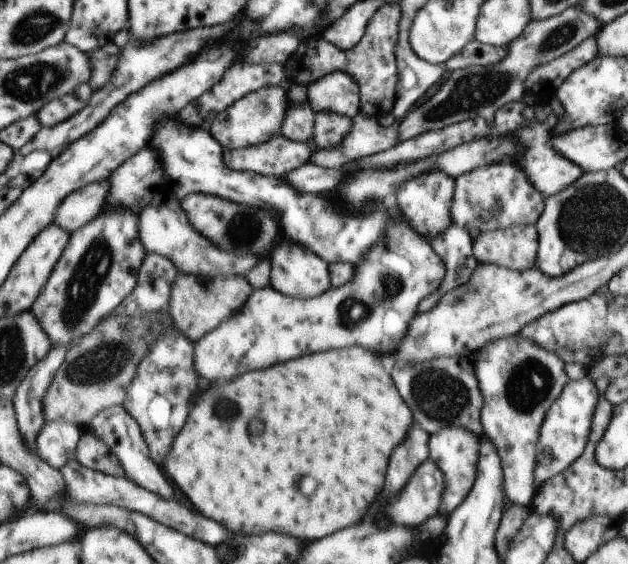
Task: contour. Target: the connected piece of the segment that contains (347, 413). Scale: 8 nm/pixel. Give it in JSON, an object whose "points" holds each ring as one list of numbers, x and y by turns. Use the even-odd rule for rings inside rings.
{"points":[[351,346,351,348,341,348,341,350,329,350,329,352,297,358,297,360,291,360,287,364,273,366,269,370,249,372,249,374,233,380,233,382,217,384,211,390,207,390,201,396,201,400,197,402,195,414,193,414,192,410,190,421,187,422,183,434,179,434,173,452,167,456,165,468,169,470,171,478,175,478,175,484,181,486,183,492,189,496,189,500,195,504,195,508,199,508,209,518,225,522,233,532,239,532,239,534,265,534,265,532,277,530,277,532,295,534,295,536,299,536,303,540,317,540,317,538,323,538,327,534,333,534,339,528,353,526,353,524,357,524,365,516,369,504,377,498,377,494,383,488,385,470,387,470,387,462,389,462,391,450,416,425,416,423,411,424,411,420,413,420,413,411,403,402,403,398,399,396,393,380,383,370,377,353,373,354,373,352,369,352,369,350,361,348,361,346,359,348],[257,418,265,420,265,434,263,436,255,434,251,430,253,422,257,422],[305,478,315,478,315,492,311,496,307,496,301,490,301,482]]}

